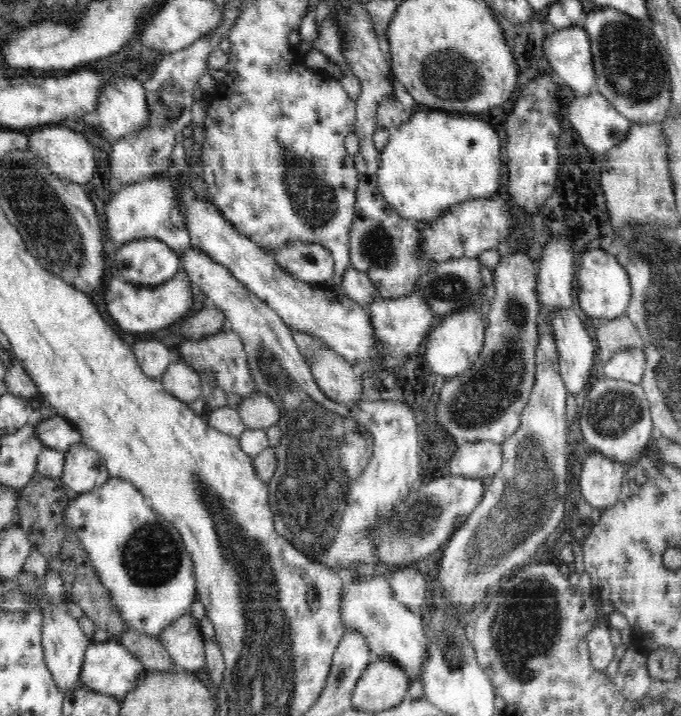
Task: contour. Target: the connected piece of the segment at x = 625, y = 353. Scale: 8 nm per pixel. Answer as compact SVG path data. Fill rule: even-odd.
M636 347L620 349L602 367L604 376L638 385L645 372L645 352Z

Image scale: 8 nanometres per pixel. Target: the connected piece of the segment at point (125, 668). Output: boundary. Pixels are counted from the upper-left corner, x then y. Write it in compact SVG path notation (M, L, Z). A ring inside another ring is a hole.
M116 640L91 642L86 647L83 656L81 671L83 693L92 693L99 696L117 697L122 700L127 692L134 690L149 670L130 651Z

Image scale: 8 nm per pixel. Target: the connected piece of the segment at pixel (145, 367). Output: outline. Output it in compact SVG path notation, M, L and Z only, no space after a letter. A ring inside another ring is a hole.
M140 338L131 346L139 368L150 379L161 380L162 374L168 370L171 362L179 360L179 354L174 348L168 349L164 343L155 339Z

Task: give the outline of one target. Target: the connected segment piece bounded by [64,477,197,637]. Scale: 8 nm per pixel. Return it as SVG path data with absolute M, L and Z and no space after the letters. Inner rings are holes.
M111 477L106 484L92 492L72 495L70 504L64 510L64 521L88 553L102 586L108 590L111 604L127 627L158 637L177 618L190 615L190 608L197 601L197 580L192 557L178 529L154 511L150 501L136 485L122 478Z

